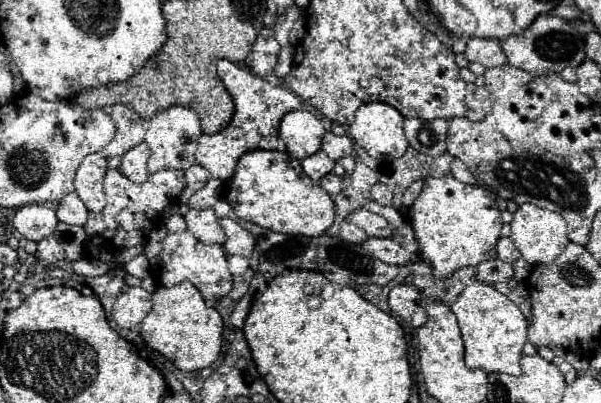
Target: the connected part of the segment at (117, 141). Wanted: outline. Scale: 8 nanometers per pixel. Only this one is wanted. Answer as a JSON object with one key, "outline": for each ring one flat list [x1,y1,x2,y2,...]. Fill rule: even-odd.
{"outline":[[114,105,112,121,116,125,116,135,102,149,104,157,124,155,128,149,136,147,136,143,142,143,144,131,146,131,146,119,142,119,130,107,126,107,126,105]]}

